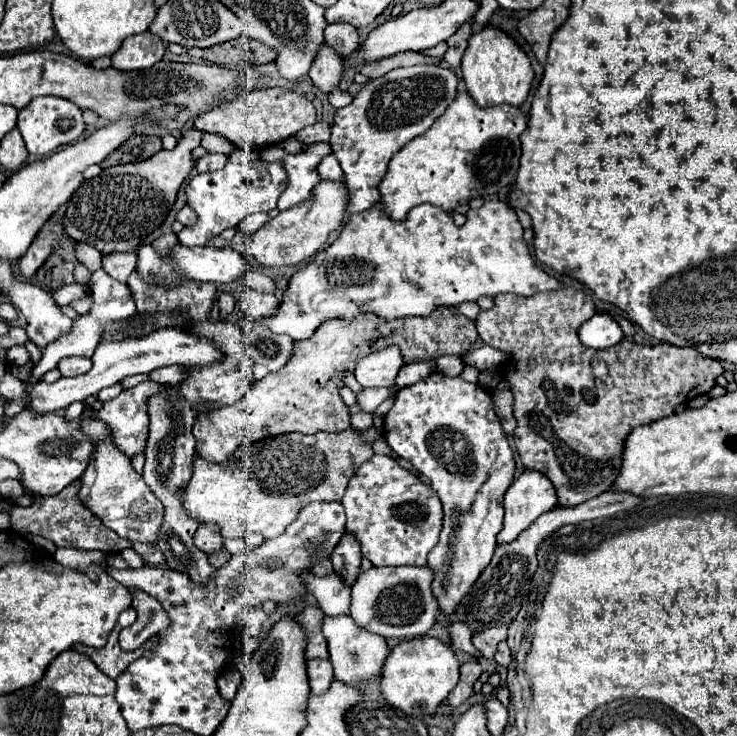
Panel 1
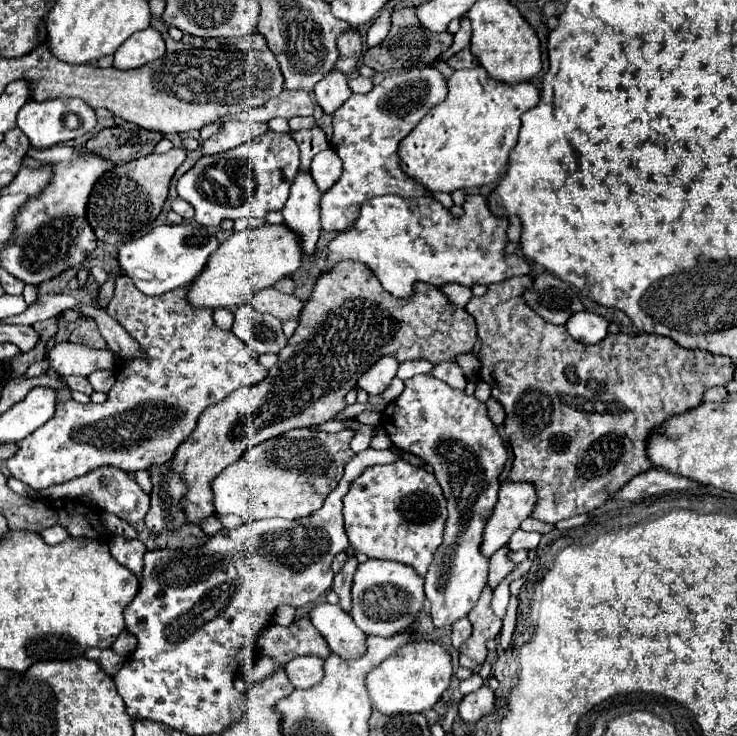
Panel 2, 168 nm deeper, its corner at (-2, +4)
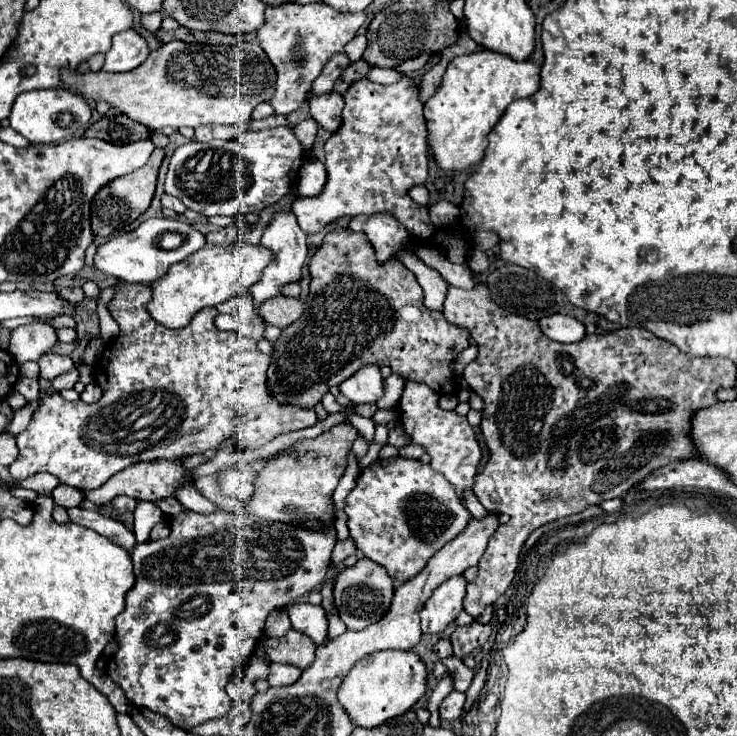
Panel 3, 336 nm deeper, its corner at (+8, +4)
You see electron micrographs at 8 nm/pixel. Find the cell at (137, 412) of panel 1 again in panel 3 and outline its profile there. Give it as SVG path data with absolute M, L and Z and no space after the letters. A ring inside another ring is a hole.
M118 281L118 289L108 309L120 325L120 335L108 345L96 363L95 378L103 391L102 399L94 405L86 405L82 401L66 403L58 393L46 397L34 413L28 429L18 435L16 443L20 455L10 465L14 479L26 479L34 473L48 471L60 477L62 483L88 491L98 489L112 475L140 461L182 459L208 449L218 449L230 437L242 441L242 445L248 445L250 449L258 449L282 433L312 427L318 421L314 409L290 407L272 397L266 379L270 355L260 353L254 339L220 331L214 325L214 317L218 315L216 307L202 309L194 315L192 323L182 329L166 329L150 319L144 307L148 301L148 285Z

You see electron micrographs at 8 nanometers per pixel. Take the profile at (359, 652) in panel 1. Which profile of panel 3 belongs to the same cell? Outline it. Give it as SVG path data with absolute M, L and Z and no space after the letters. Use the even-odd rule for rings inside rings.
M294 603L294 605L286 607L286 611L290 615L290 623L294 629L308 635L316 645L324 643L326 631L328 631L328 621L326 621L326 611L320 605Z

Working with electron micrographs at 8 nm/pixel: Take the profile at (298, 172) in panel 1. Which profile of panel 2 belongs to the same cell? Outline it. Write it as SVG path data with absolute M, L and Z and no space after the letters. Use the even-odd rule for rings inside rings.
M300 171L290 187L290 197L282 209L284 225L296 231L302 239L304 259L314 251L320 235L320 195L322 191L312 183L310 171Z

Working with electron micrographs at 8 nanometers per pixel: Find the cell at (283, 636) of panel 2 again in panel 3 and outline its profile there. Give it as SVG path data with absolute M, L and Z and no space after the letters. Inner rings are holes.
M290 629L282 639L266 639L266 651L274 663L288 663L298 669L306 669L314 661L316 645L310 643L310 637Z

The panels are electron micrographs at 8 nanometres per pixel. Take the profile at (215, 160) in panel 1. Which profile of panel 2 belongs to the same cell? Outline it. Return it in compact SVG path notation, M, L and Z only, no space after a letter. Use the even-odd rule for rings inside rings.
M224 123L222 131L212 135L208 141L202 143L202 153L204 155L216 155L216 153L224 153L236 145L242 145L246 141L250 141L252 137L258 137L262 133L268 131L266 123Z

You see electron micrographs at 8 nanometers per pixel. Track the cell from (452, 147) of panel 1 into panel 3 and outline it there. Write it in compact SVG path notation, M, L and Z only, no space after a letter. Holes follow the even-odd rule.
M486 49L470 53L470 55L454 57L448 63L448 69L442 77L438 91L424 105L424 119L428 125L428 145L434 151L436 163L446 171L456 171L456 169L460 171L480 163L488 147L488 133L498 123L506 107L516 99L534 95L534 91L538 89L540 89L540 65L534 63L532 59L526 59L524 63L516 63L508 55L502 55L498 51L486 51Z

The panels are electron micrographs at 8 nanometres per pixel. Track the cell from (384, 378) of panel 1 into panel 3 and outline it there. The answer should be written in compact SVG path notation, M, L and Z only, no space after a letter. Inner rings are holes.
M376 365L362 367L362 371L354 373L350 379L346 379L346 383L340 383L340 391L352 401L352 405L376 403L384 393L380 367L376 367Z

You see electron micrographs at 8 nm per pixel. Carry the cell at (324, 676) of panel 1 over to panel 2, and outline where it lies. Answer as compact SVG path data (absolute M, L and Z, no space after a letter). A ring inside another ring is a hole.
M296 657L284 665L288 679L296 689L308 689L324 677L324 661L316 657Z

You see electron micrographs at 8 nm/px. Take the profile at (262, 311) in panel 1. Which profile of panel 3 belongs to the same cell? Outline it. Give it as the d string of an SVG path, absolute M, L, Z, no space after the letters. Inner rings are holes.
M274 297L268 299L262 309L260 315L268 325L286 329L290 323L294 323L296 319L300 319L304 313L304 303L300 299L292 299L292 297Z

